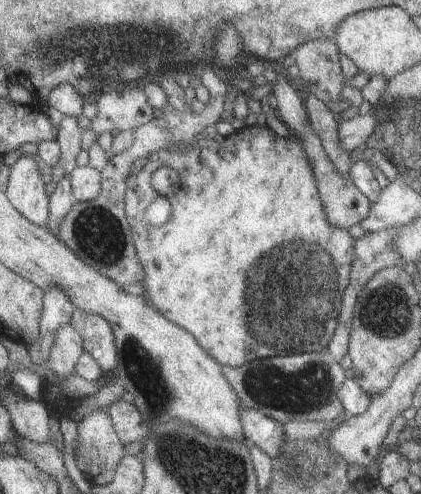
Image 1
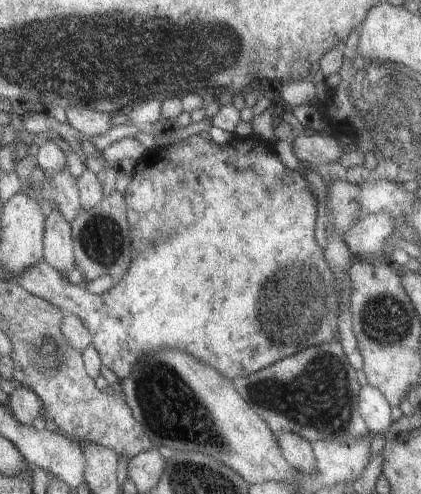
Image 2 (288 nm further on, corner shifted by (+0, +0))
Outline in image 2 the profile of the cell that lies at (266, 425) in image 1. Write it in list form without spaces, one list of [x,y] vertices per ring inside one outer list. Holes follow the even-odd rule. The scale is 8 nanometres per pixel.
[[[281,432],[275,440],[283,460],[293,468],[301,472],[311,472],[315,468],[315,458],[311,450],[311,442],[303,440],[299,434],[293,432]]]

